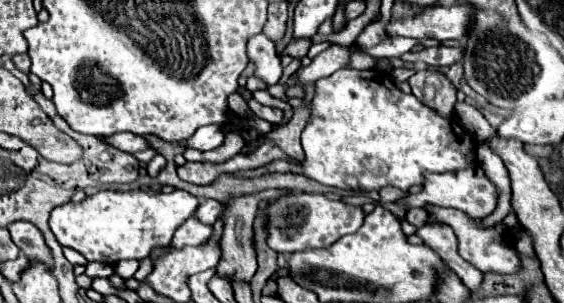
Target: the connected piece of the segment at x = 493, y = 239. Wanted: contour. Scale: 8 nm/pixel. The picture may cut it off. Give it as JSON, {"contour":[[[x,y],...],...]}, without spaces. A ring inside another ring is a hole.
{"contour":[[[425,206],[425,208],[410,208],[406,220],[416,226],[421,227],[426,223],[429,214],[449,226],[453,226],[457,238],[459,238],[459,252],[461,258],[467,260],[469,264],[473,264],[477,270],[485,272],[497,272],[497,274],[513,274],[521,270],[521,256],[515,248],[515,244],[507,238],[507,226],[503,222],[485,228],[483,220],[471,220],[471,216],[465,216],[465,212],[457,210],[457,208],[433,208],[433,206]]]}

